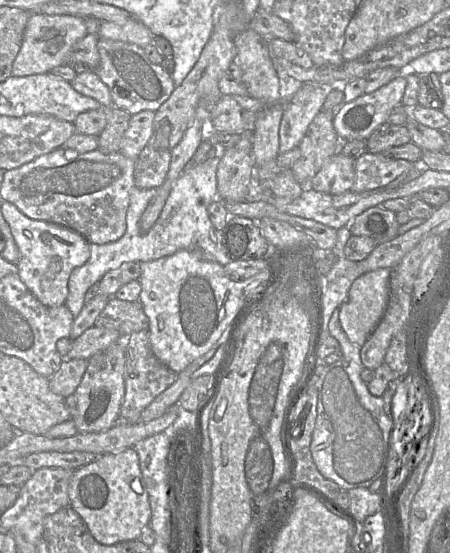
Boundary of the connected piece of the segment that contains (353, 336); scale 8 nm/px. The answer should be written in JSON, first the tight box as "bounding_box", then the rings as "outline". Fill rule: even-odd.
{"bounding_box":[339,268,390,347],"outline":[[[380,268],[361,275],[352,283],[339,306],[340,324],[351,343],[362,347],[382,319],[389,300],[389,279],[390,269]]]}

